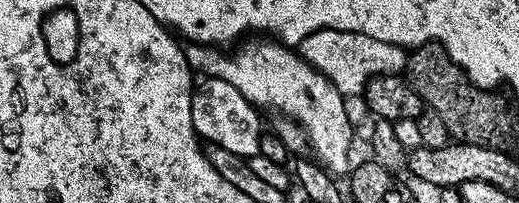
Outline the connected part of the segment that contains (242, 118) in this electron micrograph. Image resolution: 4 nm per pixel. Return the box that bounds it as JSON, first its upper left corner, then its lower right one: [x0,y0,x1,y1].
[192,77,264,157]

